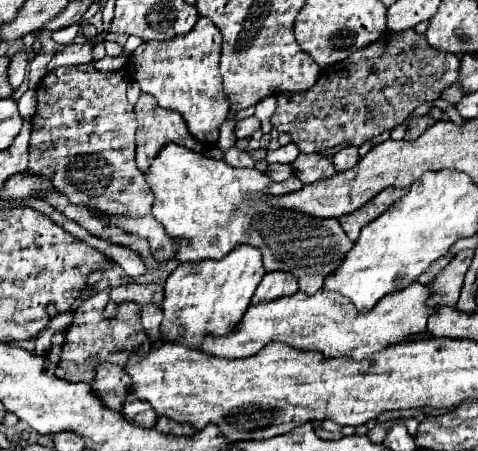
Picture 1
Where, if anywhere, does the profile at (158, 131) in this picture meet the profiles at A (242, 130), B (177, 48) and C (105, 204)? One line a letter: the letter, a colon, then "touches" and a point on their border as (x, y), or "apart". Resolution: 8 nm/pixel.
A: apart
B: touches (179, 114)
C: touches (135, 141)

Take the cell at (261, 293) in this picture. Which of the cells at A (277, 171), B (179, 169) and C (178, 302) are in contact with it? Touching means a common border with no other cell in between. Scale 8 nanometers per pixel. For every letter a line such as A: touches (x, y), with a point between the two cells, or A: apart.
A: apart
B: touches (287, 271)
C: touches (257, 287)

